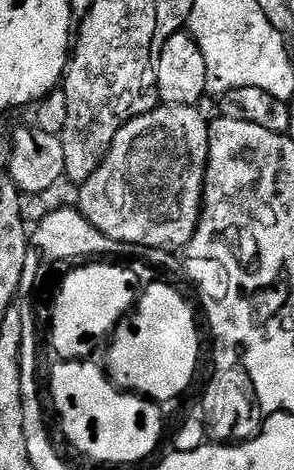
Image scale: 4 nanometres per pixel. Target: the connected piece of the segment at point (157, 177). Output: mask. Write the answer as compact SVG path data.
M161 104L156 110L147 112L138 118L132 118L123 128L119 128L108 156L102 160L96 172L87 181L80 183L79 186L79 190L81 190L80 212L92 226L99 228L99 232L103 232L103 236L111 236L111 240L123 242L129 248L146 246L149 250L176 252L177 249L180 251L188 246L191 236L195 236L197 222L201 218L201 198L205 195L205 169L209 163L209 122L198 110L196 105L171 106Z

